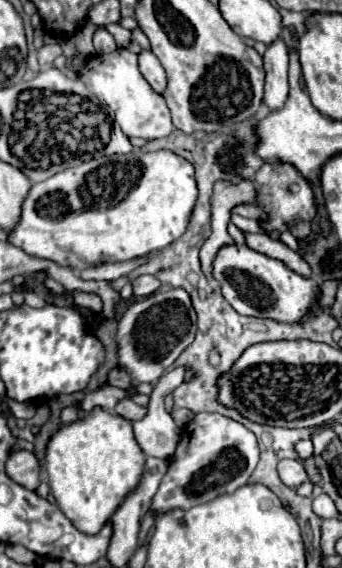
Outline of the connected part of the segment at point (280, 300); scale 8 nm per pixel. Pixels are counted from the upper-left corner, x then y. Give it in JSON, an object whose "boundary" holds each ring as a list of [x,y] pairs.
{"boundary":[[[227,246],[219,252],[213,264],[213,276],[221,282],[221,292],[225,300],[239,312],[257,318],[269,318],[275,322],[301,324],[305,316],[313,318],[321,312],[319,294],[323,278],[311,274],[309,278],[299,276],[291,268],[287,268],[281,260],[269,258],[251,250],[249,246]]]}

